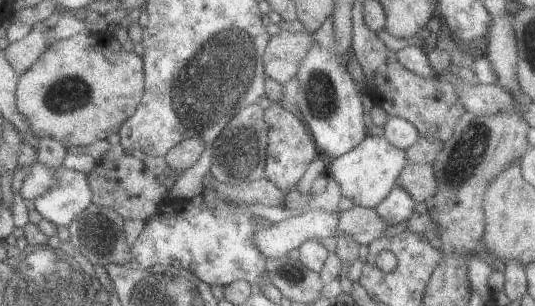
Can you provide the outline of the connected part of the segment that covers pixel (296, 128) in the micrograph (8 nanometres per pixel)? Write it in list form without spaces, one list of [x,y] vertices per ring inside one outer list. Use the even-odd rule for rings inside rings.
[[[279,102],[271,103],[262,112],[262,117],[266,126],[267,150],[261,179],[270,180],[283,192],[290,191],[303,176],[307,164],[319,157],[319,151],[305,126],[293,115],[292,109],[284,108]]]

